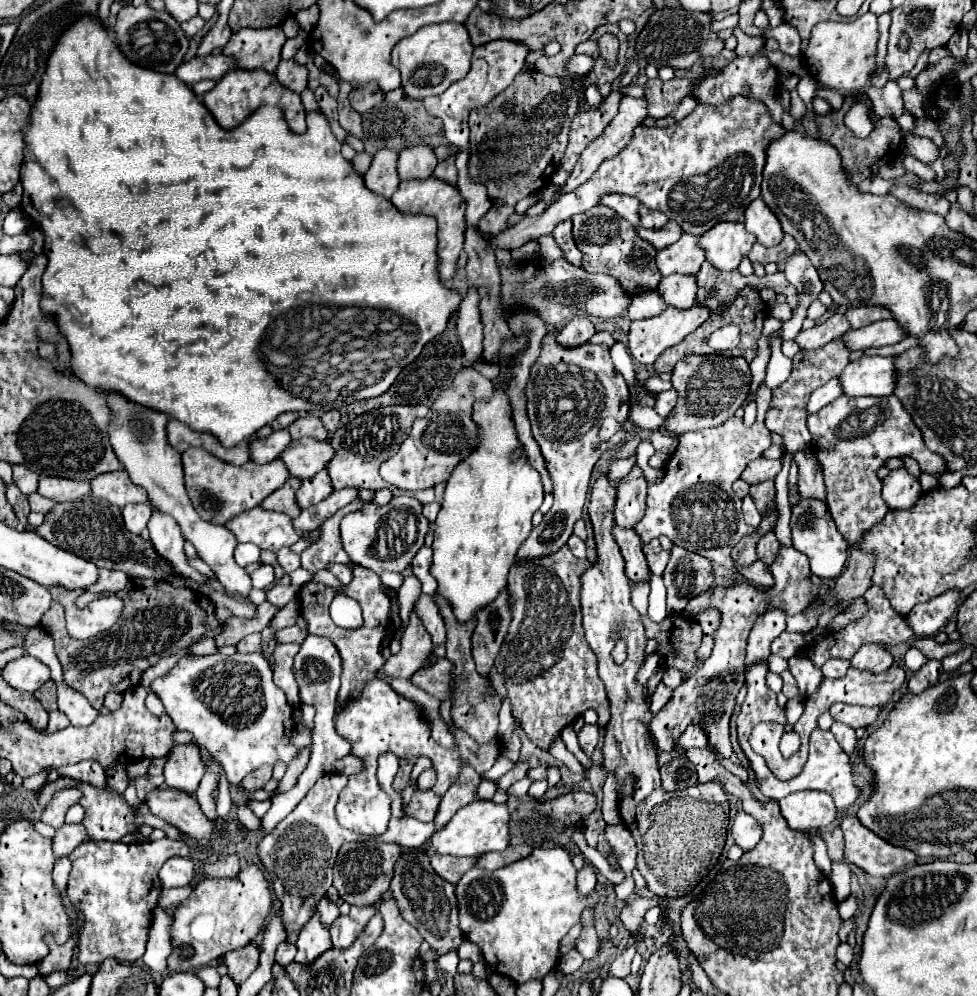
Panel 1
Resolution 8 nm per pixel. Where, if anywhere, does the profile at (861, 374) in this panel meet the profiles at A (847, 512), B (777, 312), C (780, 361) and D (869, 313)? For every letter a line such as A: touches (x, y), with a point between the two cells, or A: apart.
A: touches (866, 396)
B: apart
C: apart
D: apart

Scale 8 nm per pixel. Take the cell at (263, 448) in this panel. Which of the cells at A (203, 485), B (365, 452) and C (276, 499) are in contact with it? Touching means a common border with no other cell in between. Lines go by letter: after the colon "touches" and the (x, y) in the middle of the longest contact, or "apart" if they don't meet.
A: touches (265, 463)
B: apart
C: apart

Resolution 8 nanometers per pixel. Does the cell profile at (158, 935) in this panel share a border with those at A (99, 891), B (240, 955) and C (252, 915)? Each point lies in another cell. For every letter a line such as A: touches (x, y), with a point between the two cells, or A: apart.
A: touches (146, 942)
B: apart
C: touches (171, 941)

